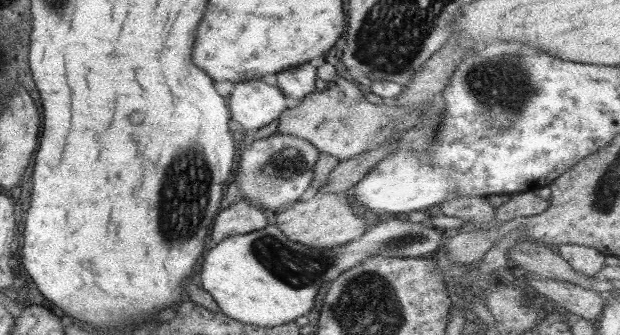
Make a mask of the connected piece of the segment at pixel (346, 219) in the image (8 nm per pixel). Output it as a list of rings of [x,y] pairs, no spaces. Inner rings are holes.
[[[318,189],[311,197],[296,200],[285,211],[275,213],[274,226],[288,240],[310,248],[332,248],[359,238],[366,231],[362,217],[355,215],[344,194],[336,195]]]

